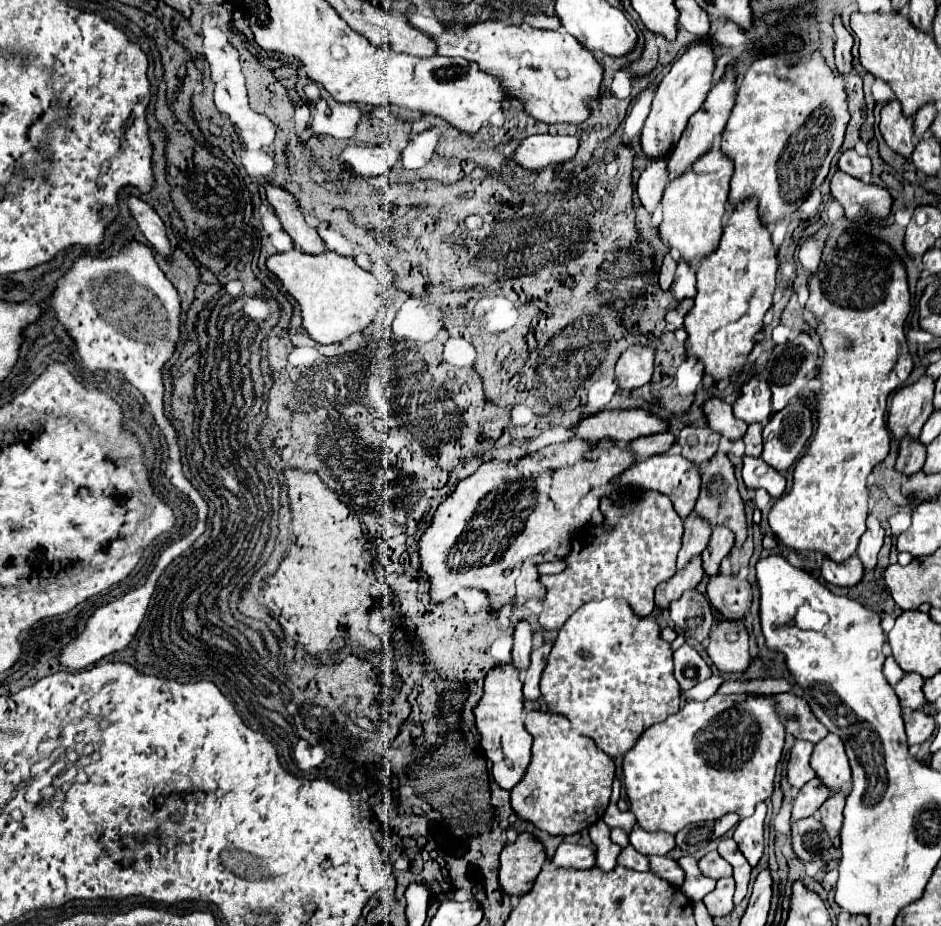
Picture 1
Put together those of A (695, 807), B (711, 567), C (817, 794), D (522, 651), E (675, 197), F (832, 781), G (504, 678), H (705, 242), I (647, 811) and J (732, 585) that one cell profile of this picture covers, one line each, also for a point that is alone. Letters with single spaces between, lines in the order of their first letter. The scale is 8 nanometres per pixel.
A I
B
C
D
E H
F
G
J

